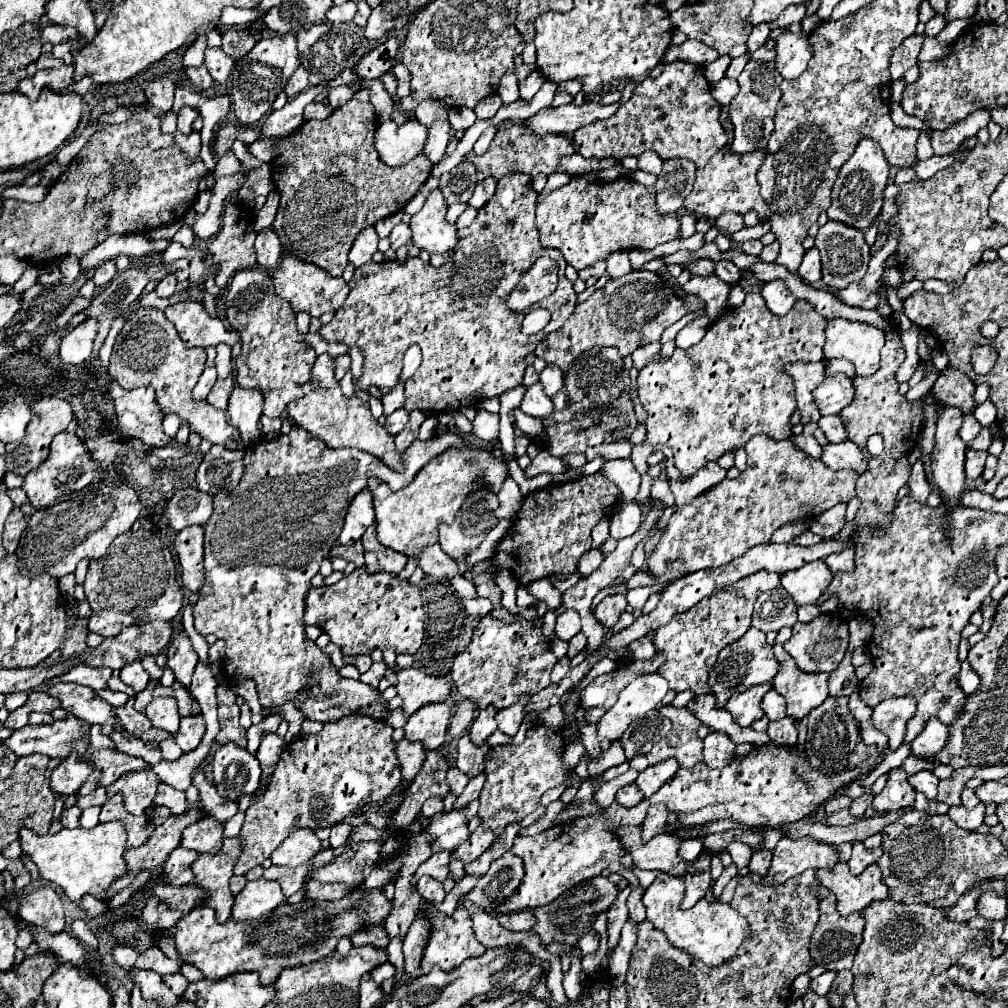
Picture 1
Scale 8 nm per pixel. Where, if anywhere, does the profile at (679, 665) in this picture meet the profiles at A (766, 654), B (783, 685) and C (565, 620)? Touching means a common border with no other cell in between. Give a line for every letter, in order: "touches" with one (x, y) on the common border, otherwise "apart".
A: touches (719, 653)
B: apart
C: apart

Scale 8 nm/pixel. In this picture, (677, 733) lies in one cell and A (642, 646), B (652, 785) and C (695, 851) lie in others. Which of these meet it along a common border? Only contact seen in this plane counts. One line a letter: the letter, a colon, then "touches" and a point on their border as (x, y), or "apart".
A: apart
B: touches (665, 759)
C: apart

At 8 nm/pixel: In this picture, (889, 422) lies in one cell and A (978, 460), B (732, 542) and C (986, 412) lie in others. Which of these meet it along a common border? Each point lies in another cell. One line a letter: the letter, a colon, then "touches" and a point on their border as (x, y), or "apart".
A: apart
B: touches (855, 485)
C: apart

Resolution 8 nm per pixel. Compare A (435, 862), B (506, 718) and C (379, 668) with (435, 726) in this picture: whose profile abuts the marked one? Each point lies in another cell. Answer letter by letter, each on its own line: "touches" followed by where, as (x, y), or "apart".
A: apart
B: apart
C: apart

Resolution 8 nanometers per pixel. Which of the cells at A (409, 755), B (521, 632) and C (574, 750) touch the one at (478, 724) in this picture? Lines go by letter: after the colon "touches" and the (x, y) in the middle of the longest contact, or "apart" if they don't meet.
A: apart
B: touches (488, 705)
C: apart

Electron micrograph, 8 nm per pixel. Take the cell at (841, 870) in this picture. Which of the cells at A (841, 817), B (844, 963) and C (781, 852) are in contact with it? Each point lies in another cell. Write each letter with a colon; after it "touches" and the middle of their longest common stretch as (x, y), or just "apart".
A: apart
B: touches (838, 910)
C: touches (828, 869)

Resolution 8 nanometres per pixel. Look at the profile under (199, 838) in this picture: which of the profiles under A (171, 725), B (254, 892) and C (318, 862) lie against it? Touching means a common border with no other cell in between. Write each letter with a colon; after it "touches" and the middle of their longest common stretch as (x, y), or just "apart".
A: apart
B: apart
C: apart

